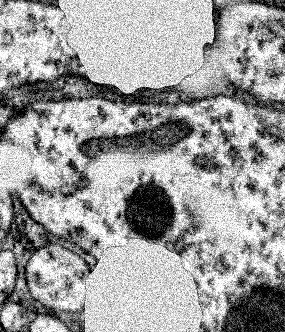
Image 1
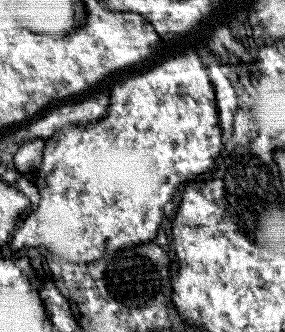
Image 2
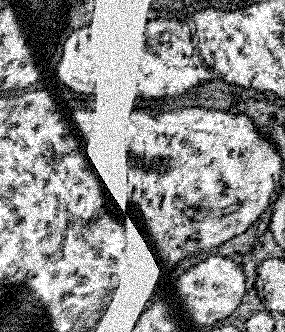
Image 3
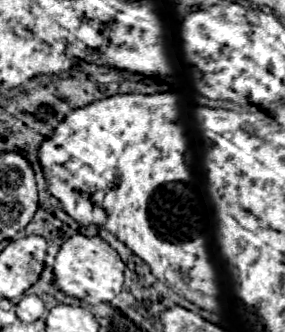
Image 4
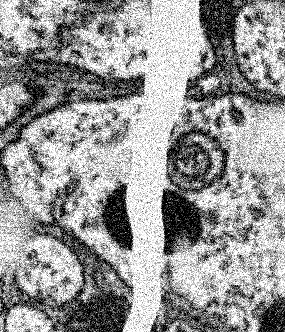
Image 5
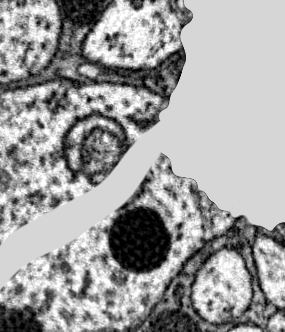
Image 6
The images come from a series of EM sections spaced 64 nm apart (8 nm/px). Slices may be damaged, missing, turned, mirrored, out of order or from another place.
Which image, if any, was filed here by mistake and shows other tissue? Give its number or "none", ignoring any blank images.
2

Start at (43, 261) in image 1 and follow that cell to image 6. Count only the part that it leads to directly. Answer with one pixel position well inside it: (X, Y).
(222, 284)

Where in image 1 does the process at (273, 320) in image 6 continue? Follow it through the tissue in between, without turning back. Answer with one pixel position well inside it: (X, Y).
(14, 317)

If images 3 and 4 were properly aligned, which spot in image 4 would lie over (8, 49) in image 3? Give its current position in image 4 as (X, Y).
(271, 68)

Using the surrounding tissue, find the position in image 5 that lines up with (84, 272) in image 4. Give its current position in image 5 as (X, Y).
(36, 275)

